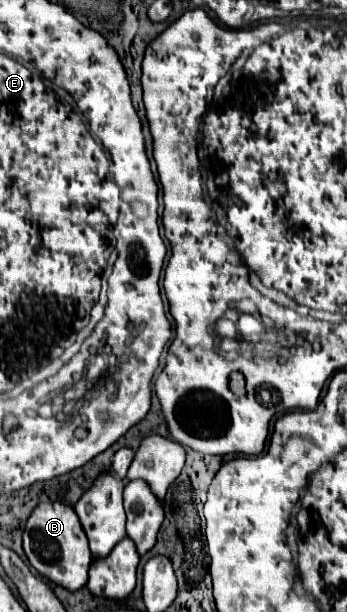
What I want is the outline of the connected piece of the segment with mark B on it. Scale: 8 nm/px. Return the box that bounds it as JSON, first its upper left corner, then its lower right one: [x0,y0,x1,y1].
[24,503,90,591]

